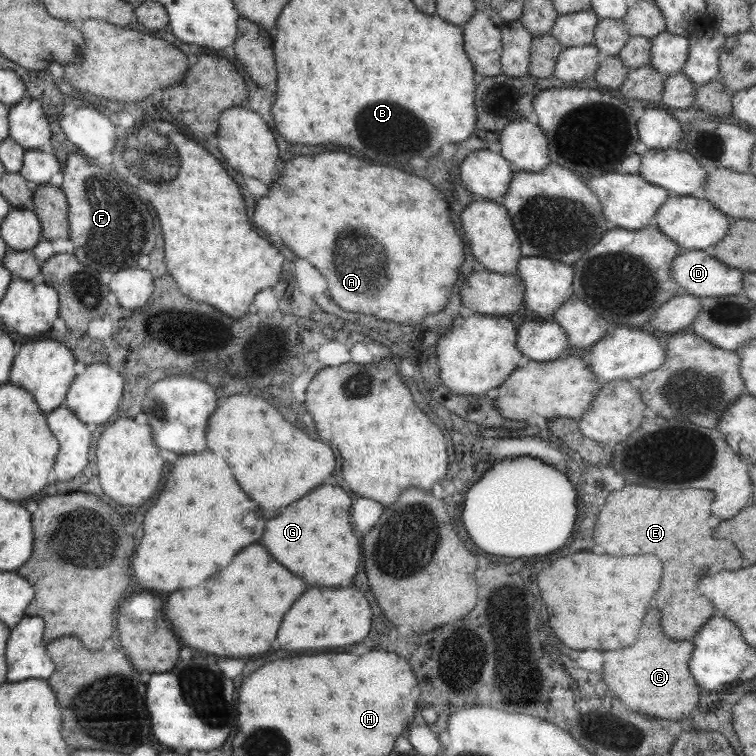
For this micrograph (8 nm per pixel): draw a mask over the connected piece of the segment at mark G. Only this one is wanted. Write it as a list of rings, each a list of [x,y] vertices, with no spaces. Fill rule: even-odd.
[[[323,484],[307,492],[307,496],[301,500],[279,510],[279,514],[267,522],[261,544],[279,564],[283,564],[305,584],[328,588],[339,586],[355,576],[355,564],[359,566],[361,560],[359,542],[353,536],[349,524],[349,502],[349,496],[339,486]]]

